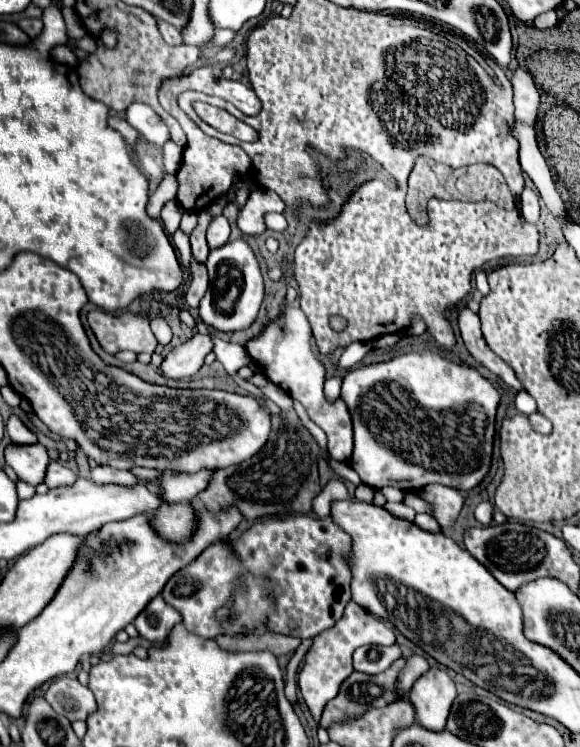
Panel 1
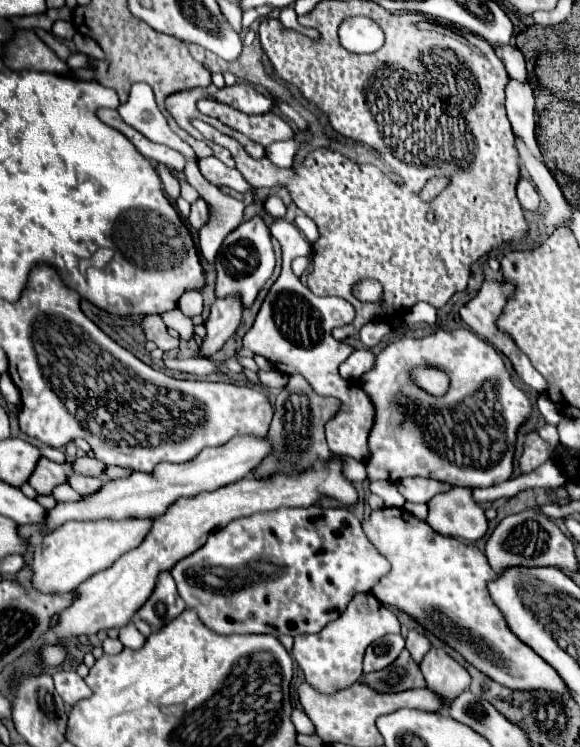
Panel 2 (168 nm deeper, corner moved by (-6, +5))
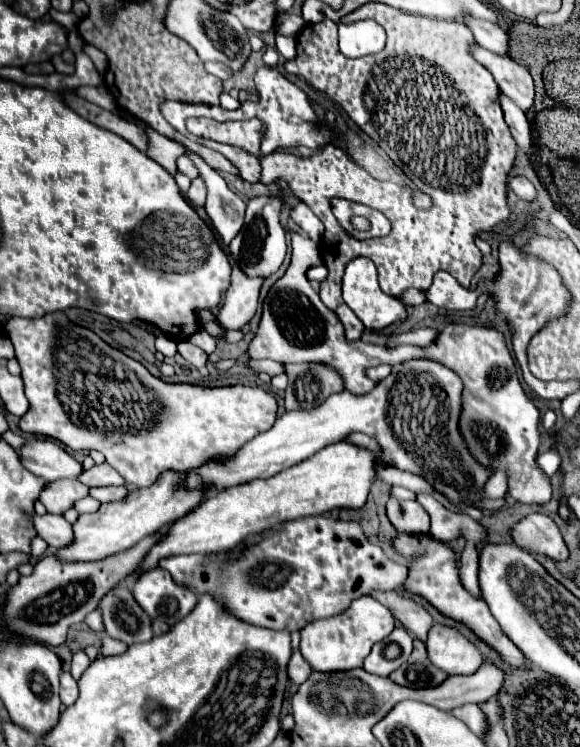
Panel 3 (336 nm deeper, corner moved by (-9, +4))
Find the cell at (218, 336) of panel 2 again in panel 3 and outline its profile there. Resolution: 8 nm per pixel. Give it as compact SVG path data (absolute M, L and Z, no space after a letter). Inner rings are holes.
M233 269L231 285L217 313L217 323L223 331L239 331L251 321L257 311L261 283L261 279L249 279L241 269Z

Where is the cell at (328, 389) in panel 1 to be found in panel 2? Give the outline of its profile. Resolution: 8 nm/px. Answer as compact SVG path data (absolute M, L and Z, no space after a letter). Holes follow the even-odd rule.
M356 350L354 354L348 356L346 362L340 366L340 376L346 380L360 380L370 368L374 368L376 354L372 350Z

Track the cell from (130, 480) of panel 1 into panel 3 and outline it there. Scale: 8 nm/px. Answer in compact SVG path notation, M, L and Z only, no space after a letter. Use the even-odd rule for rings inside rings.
M31 439L27 445L19 451L21 463L33 473L47 481L55 479L75 479L83 473L83 465L69 455L59 443L53 443L51 439L39 441Z

